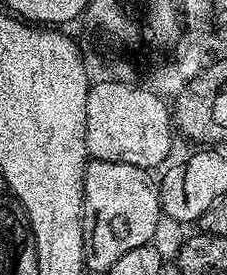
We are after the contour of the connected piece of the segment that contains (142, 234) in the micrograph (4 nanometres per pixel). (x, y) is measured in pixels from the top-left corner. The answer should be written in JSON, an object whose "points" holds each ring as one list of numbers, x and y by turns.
{"points":[[90,160,83,180,83,231,135,231,135,247,150,244,163,216,158,182,145,170,140,165]]}

